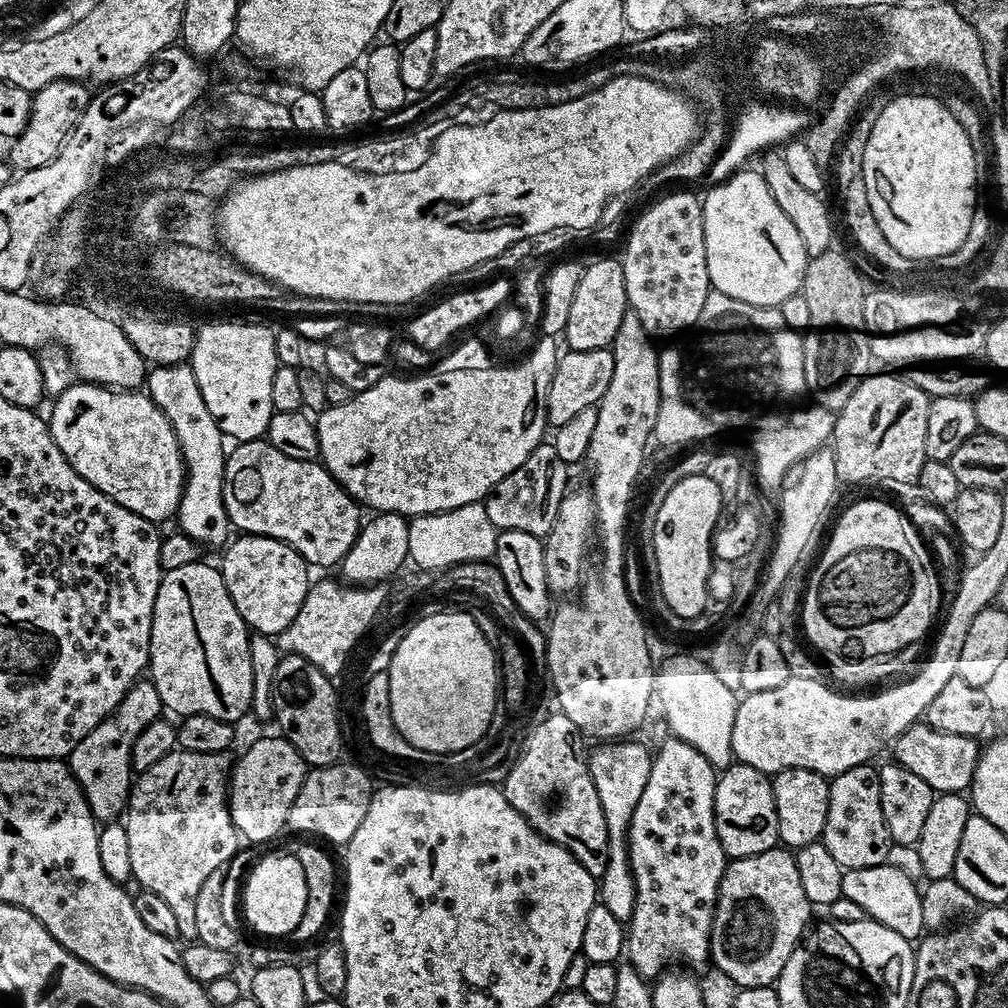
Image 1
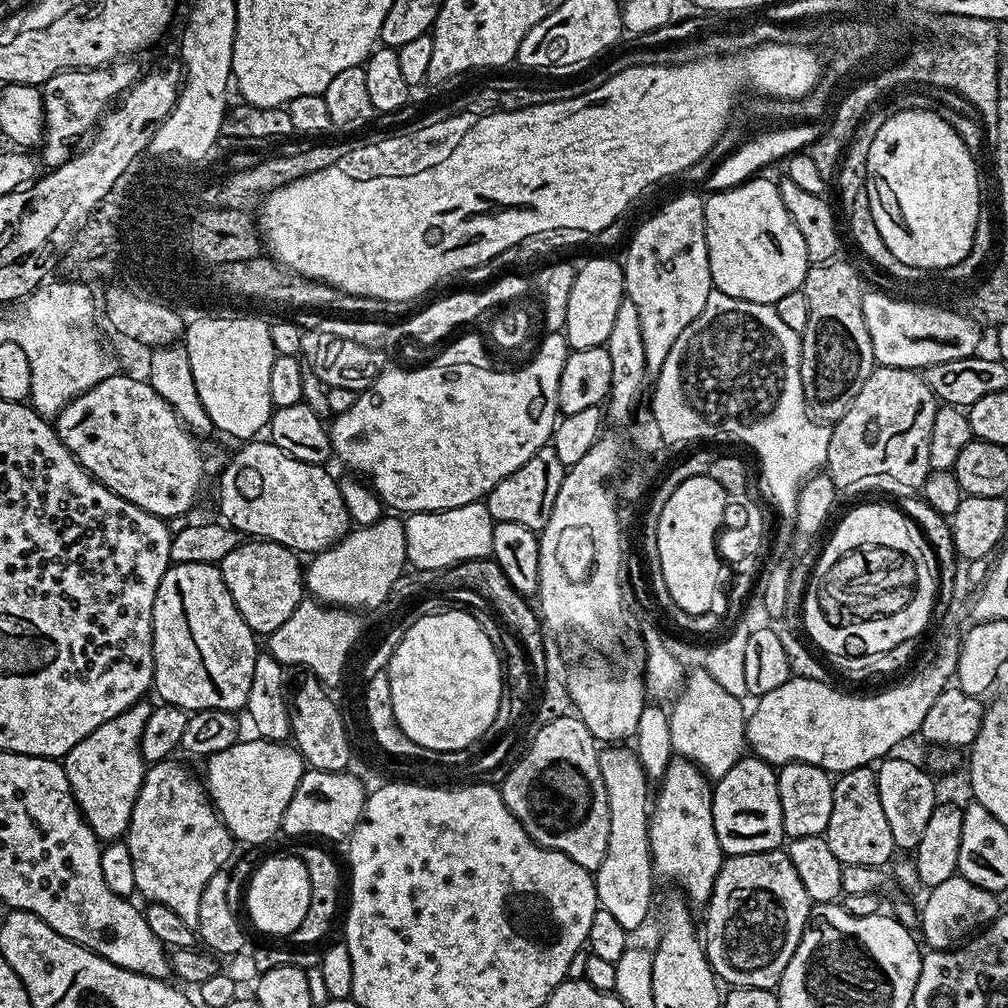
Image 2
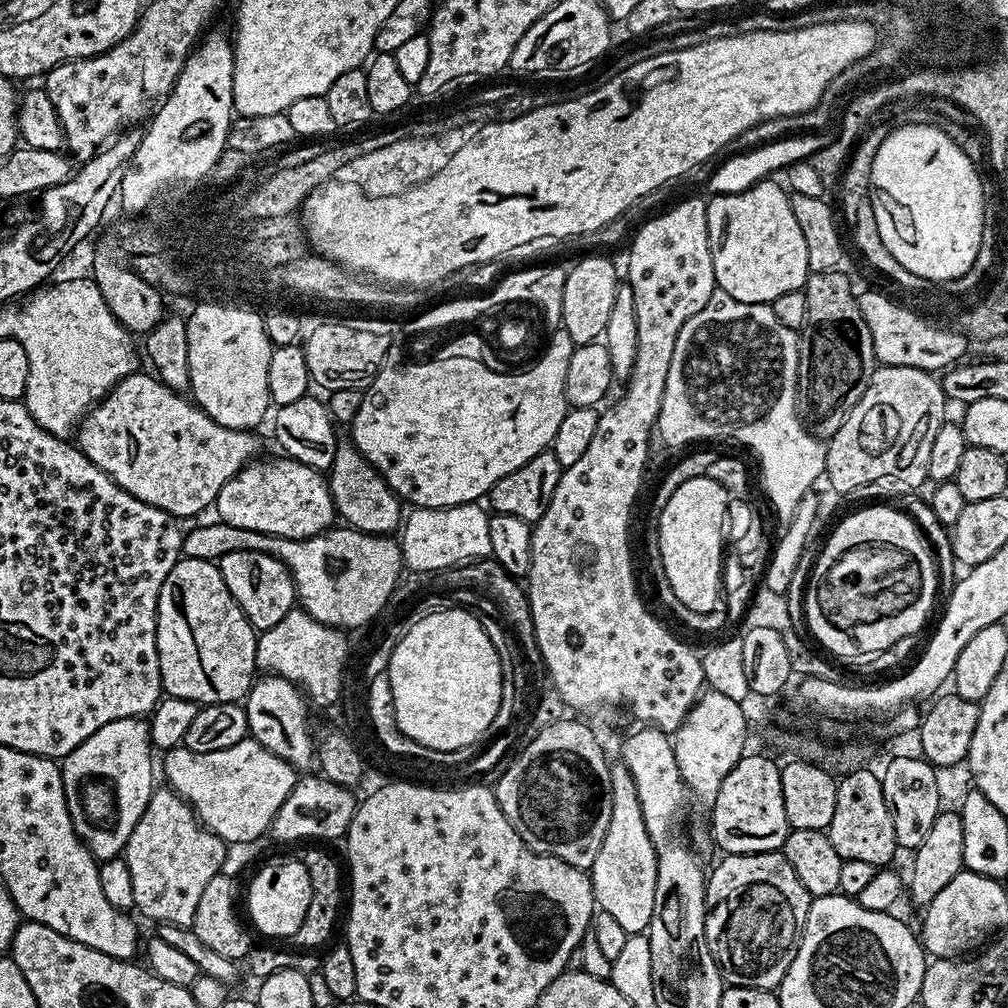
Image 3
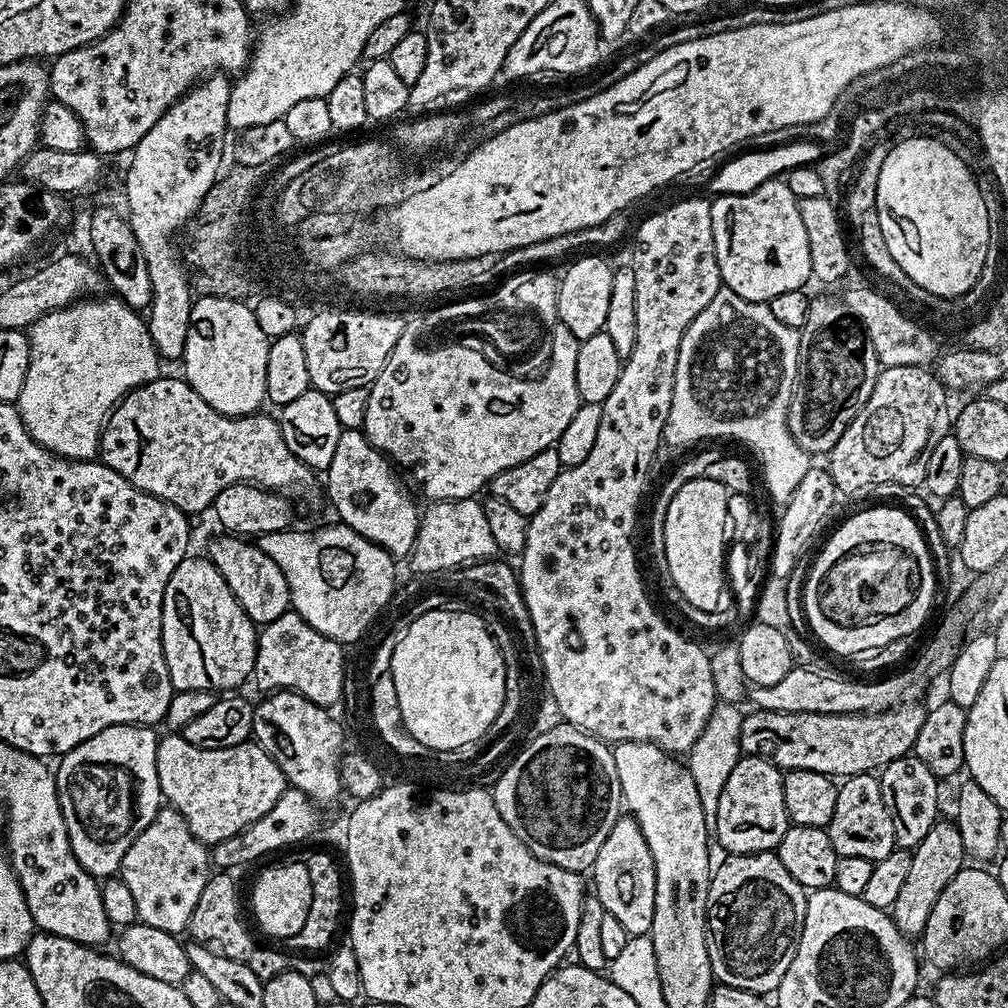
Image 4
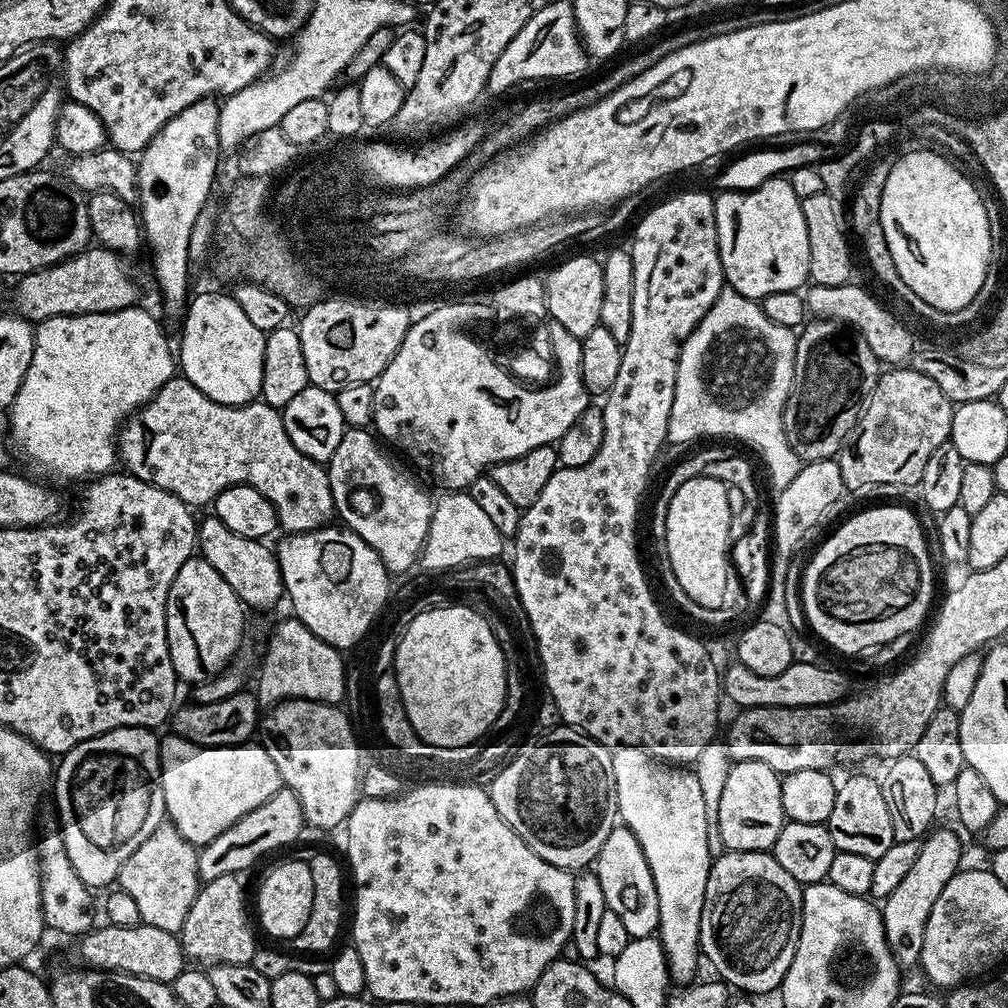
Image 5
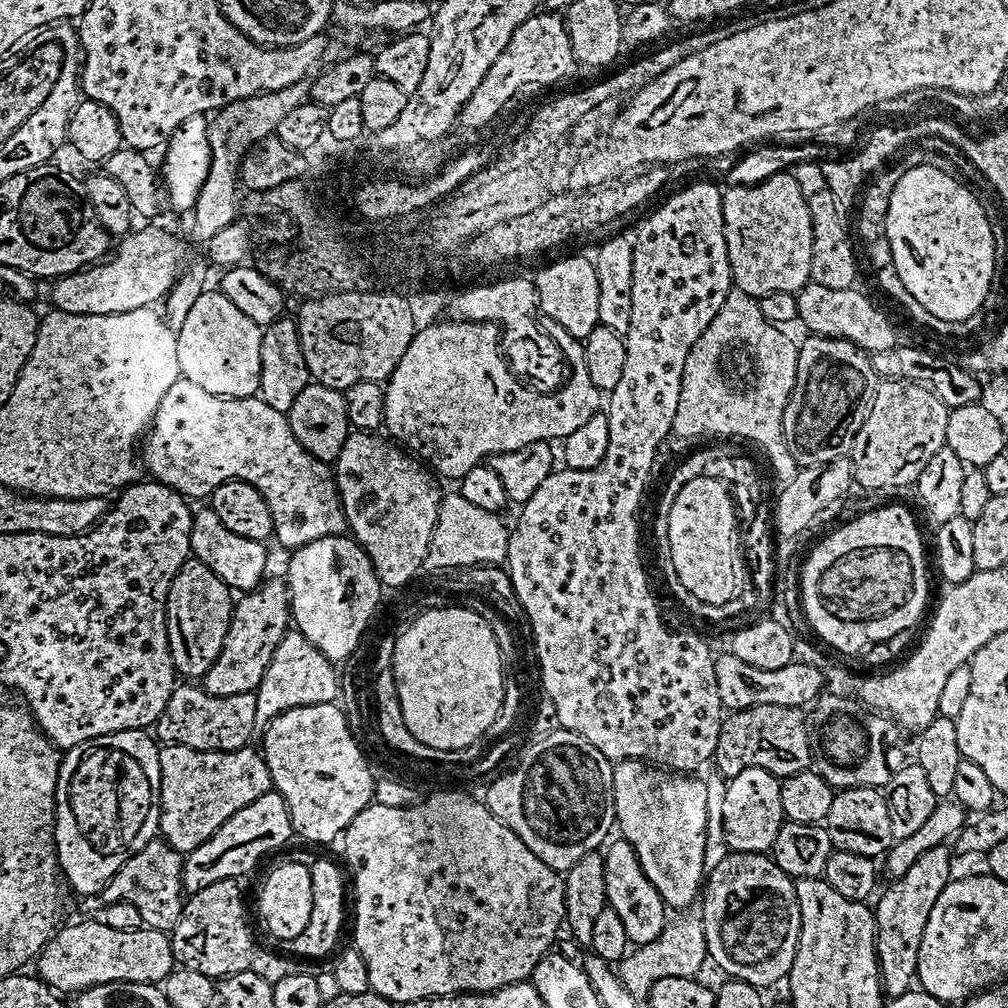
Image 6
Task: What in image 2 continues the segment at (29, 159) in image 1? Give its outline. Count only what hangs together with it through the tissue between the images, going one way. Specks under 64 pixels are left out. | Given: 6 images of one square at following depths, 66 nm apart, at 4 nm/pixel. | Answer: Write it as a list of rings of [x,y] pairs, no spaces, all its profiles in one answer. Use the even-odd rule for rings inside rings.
[[[132,58],[117,60],[115,64],[109,64],[106,68],[69,68],[67,72],[54,74],[42,86],[42,95],[44,98],[44,138],[42,149],[44,148],[44,160],[48,163],[49,169],[62,166],[70,155],[68,144],[75,140],[80,140],[88,131],[99,125],[100,117],[112,107],[113,103],[120,99],[137,80],[141,79],[142,71],[136,65],[137,61]]]

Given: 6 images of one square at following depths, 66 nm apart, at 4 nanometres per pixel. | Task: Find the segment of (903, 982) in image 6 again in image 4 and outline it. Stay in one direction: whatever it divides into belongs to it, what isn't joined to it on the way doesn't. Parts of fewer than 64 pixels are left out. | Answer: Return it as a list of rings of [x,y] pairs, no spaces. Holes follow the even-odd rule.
[[[937,819],[934,826],[926,833],[926,838],[918,842],[916,848],[911,849],[910,875],[898,893],[894,906],[890,909],[892,921],[898,926],[903,936],[909,938],[923,937],[926,922],[930,918],[930,910],[934,910],[934,902],[946,890],[949,882],[957,876],[966,864],[966,853],[962,846],[962,834],[958,826],[951,819]]]

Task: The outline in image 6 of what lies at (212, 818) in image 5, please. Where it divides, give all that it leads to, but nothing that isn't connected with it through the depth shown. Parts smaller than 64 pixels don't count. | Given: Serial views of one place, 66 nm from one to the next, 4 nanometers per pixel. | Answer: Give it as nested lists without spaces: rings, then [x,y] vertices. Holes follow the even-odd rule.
[[[164,744],[160,750],[159,835],[175,852],[190,853],[209,840],[226,818],[270,791],[270,770],[263,755],[252,746],[233,752],[203,752],[181,744]]]

